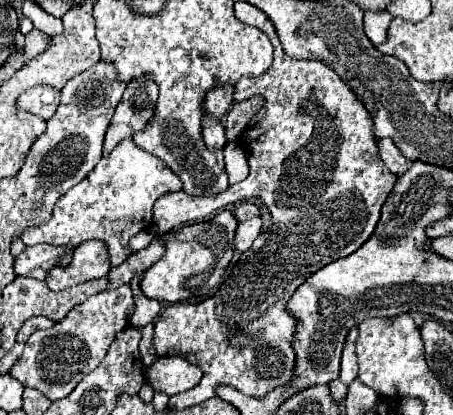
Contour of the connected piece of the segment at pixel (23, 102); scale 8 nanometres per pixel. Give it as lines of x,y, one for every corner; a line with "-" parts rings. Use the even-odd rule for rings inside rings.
35,86
23,92
17,100
17,106
21,110
27,110
31,114
41,116
43,120
49,120
57,106
59,106
59,90
51,86

